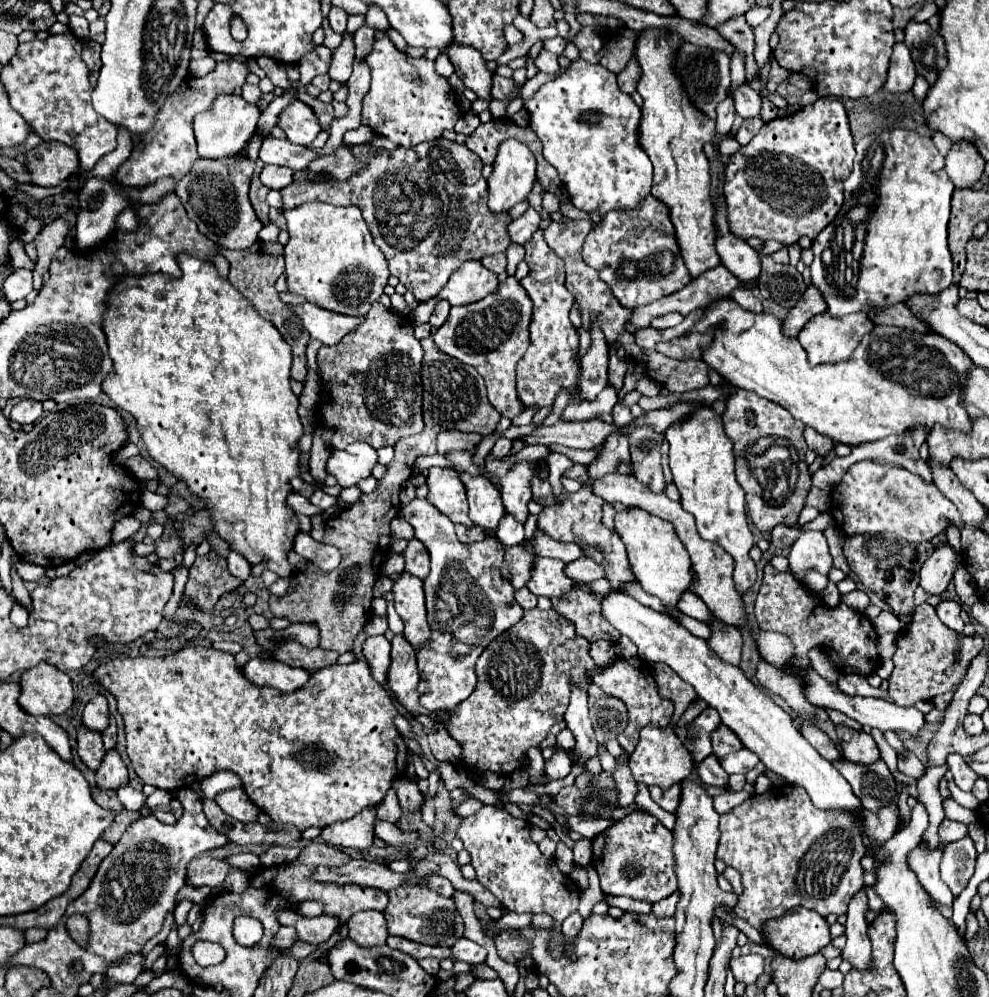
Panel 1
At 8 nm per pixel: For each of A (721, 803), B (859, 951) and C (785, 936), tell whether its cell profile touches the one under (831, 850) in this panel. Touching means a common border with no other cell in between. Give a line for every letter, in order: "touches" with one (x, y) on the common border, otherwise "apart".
A: touches (738, 804)
B: touches (851, 897)
C: touches (793, 909)

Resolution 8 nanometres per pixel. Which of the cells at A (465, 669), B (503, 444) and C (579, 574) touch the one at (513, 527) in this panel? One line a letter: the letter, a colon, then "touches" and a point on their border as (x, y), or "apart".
A: touches (500, 541)
B: apart
C: apart

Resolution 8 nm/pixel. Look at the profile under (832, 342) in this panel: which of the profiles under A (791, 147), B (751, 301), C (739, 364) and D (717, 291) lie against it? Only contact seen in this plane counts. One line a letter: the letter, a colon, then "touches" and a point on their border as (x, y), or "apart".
A: apart
B: apart
C: touches (832, 363)
D: apart

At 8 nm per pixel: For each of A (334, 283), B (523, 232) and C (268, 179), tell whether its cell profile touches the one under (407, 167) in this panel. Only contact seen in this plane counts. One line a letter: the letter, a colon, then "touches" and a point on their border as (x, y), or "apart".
A: touches (362, 217)
B: touches (508, 232)
C: touches (290, 184)

